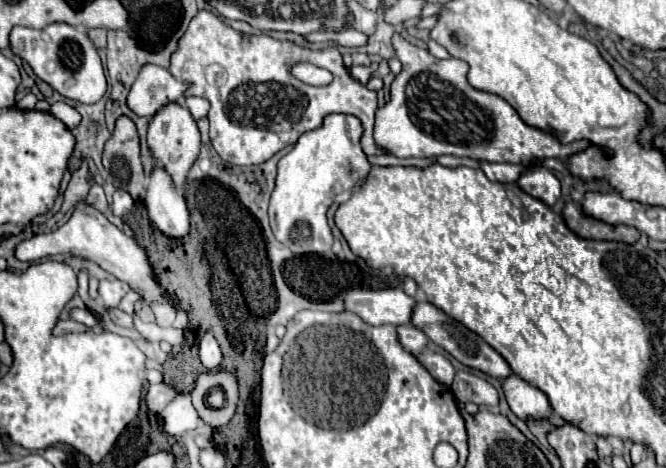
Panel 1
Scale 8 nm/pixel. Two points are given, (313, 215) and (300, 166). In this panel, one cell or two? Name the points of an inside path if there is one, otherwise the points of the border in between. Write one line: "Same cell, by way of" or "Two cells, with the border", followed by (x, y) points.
Same cell, by way of (304, 191)

